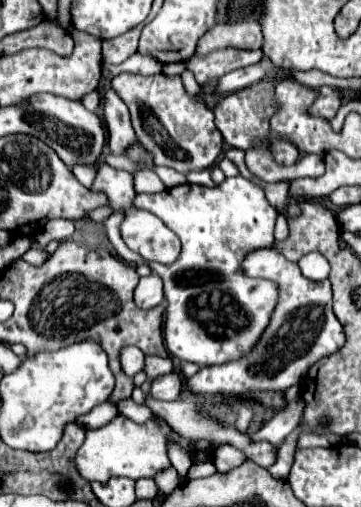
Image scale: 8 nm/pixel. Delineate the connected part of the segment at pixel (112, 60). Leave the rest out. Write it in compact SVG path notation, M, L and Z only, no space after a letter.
M142 25L134 27L132 31L116 37L116 39L108 39L104 41L104 63L108 65L120 65L124 63L130 55L136 53L138 49L138 37L140 37Z

